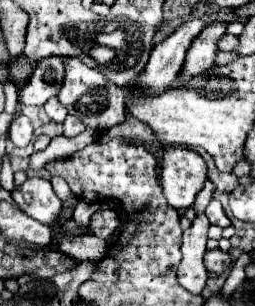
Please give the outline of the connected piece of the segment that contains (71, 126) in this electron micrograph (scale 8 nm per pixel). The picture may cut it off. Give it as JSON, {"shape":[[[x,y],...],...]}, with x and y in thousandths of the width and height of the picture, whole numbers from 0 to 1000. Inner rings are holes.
{"shape":[[[267,379],[259,392],[251,392],[251,444],[267,444],[267,451],[282,451],[282,444],[306,444],[314,431],[329,431],[329,405],[306,392],[306,386],[282,386],[282,379]]]}

